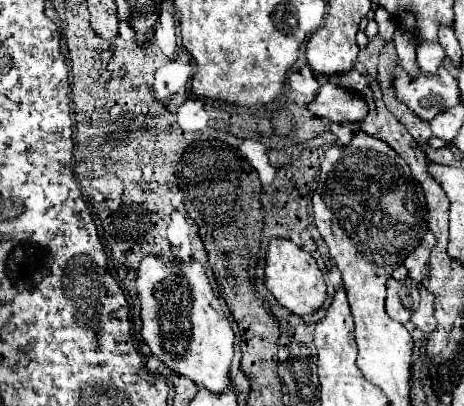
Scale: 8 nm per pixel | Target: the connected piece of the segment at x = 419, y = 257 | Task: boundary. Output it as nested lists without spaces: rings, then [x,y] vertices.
[[[427,231],[423,241],[421,241],[421,245],[411,255],[407,255],[405,267],[409,269],[409,277],[411,279],[423,281],[427,277],[427,271],[429,271],[429,253],[435,247],[435,243],[437,243],[435,235],[431,231]]]

